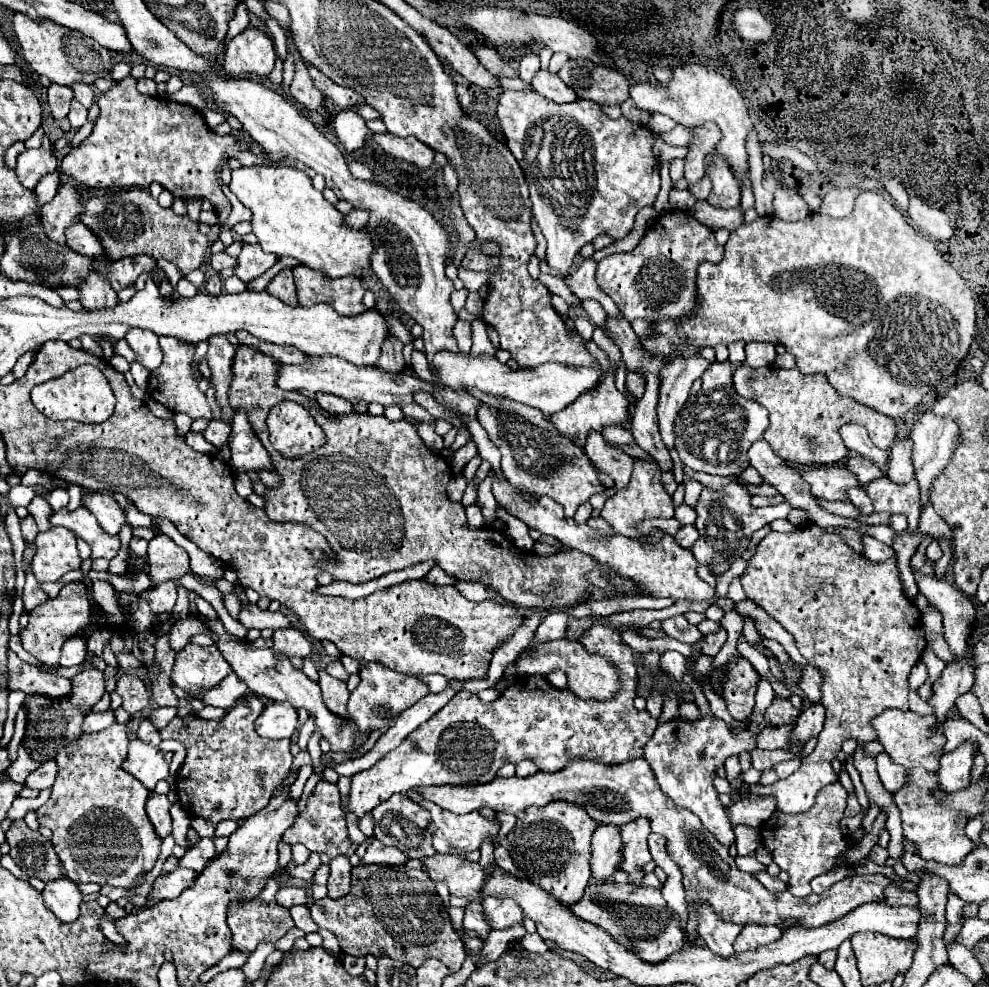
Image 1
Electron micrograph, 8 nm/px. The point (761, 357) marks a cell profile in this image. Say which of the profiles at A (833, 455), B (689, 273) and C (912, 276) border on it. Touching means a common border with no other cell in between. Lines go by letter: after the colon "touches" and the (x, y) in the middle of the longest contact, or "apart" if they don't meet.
A: touches (758, 366)
B: apart
C: touches (761, 341)

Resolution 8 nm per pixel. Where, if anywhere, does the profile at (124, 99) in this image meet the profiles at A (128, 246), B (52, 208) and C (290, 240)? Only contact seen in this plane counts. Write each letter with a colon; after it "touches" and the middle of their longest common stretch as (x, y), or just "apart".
A: touches (131, 188)
B: touches (52, 198)
C: touches (262, 163)

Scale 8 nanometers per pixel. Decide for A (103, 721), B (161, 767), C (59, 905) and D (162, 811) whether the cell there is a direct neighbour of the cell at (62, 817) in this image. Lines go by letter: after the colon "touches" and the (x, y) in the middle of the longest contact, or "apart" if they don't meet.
A: touches (100, 730)
B: touches (129, 772)
C: touches (70, 880)
D: touches (149, 819)

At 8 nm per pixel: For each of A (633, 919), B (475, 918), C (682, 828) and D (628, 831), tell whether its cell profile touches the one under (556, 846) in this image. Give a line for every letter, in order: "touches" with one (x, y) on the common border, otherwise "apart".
A: touches (582, 896)
B: apart
C: touches (566, 801)
D: apart

